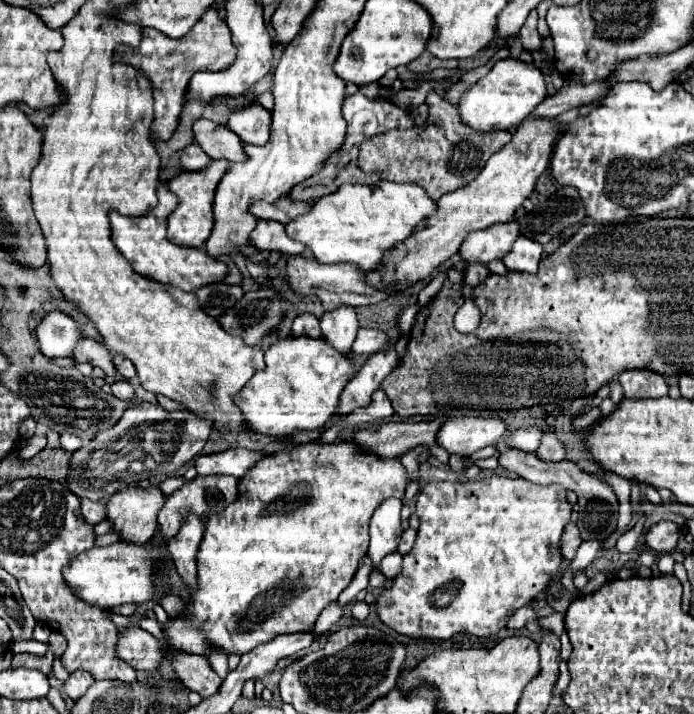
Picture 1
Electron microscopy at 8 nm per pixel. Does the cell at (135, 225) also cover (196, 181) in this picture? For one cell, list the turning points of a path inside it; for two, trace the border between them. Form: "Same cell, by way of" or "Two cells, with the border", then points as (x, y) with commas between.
Two cells, with the border (167, 181), (170, 190), (179, 198), (178, 208), (167, 217), (167, 237), (174, 244), (204, 249)

